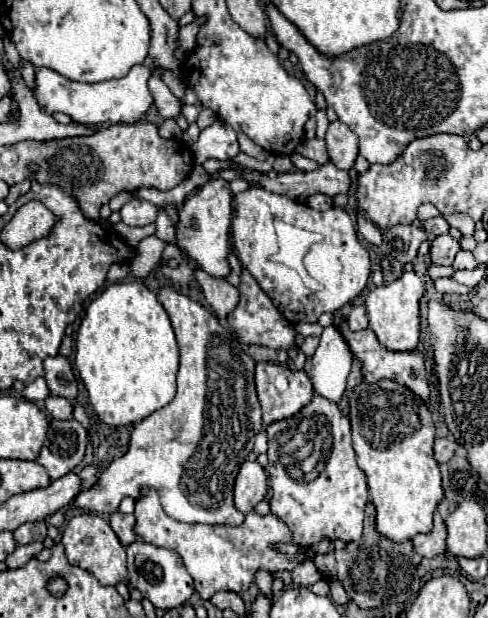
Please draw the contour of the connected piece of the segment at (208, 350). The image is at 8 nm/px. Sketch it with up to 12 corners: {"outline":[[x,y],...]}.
{"outline":[[160,289],[176,397],[72,505],[154,487],[176,521],[242,525],[262,431],[256,363],[202,303]]}

